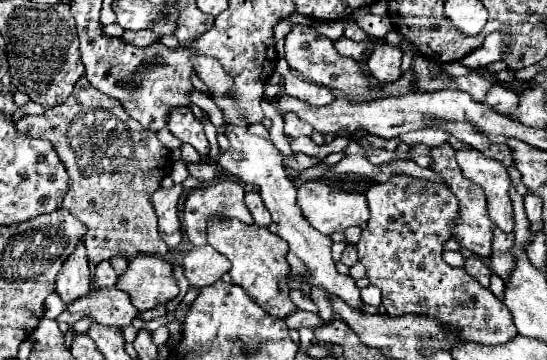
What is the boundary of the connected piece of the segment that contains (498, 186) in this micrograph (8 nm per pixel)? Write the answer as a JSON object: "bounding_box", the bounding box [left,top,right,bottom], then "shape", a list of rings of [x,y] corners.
{"bounding_box":[456,148,514,232],"shape":[[[474,148],[458,150],[456,162],[468,180],[472,180],[484,188],[492,222],[502,232],[512,232],[514,214],[512,214],[512,200],[510,200],[510,192],[508,192],[510,190],[508,170],[500,162],[486,158],[482,152],[478,152]]]}

